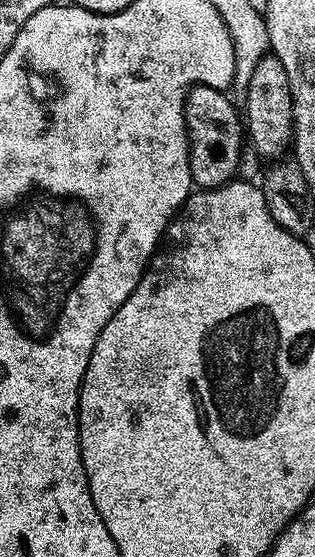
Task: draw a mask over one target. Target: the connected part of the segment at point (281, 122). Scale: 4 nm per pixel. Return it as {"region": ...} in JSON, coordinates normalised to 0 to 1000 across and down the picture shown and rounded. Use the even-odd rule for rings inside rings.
{"region":[[[841,97],[825,110],[806,118],[806,129],[794,133],[784,158],[771,160],[775,197],[768,190],[768,223],[781,232],[781,244],[800,250],[797,264],[816,280],[829,284],[876,284],[892,278],[889,273],[905,264],[917,264],[927,250],[927,171],[921,169],[921,140],[908,133],[908,126],[895,118],[895,111],[883,111],[883,104],[860,97]]]}

